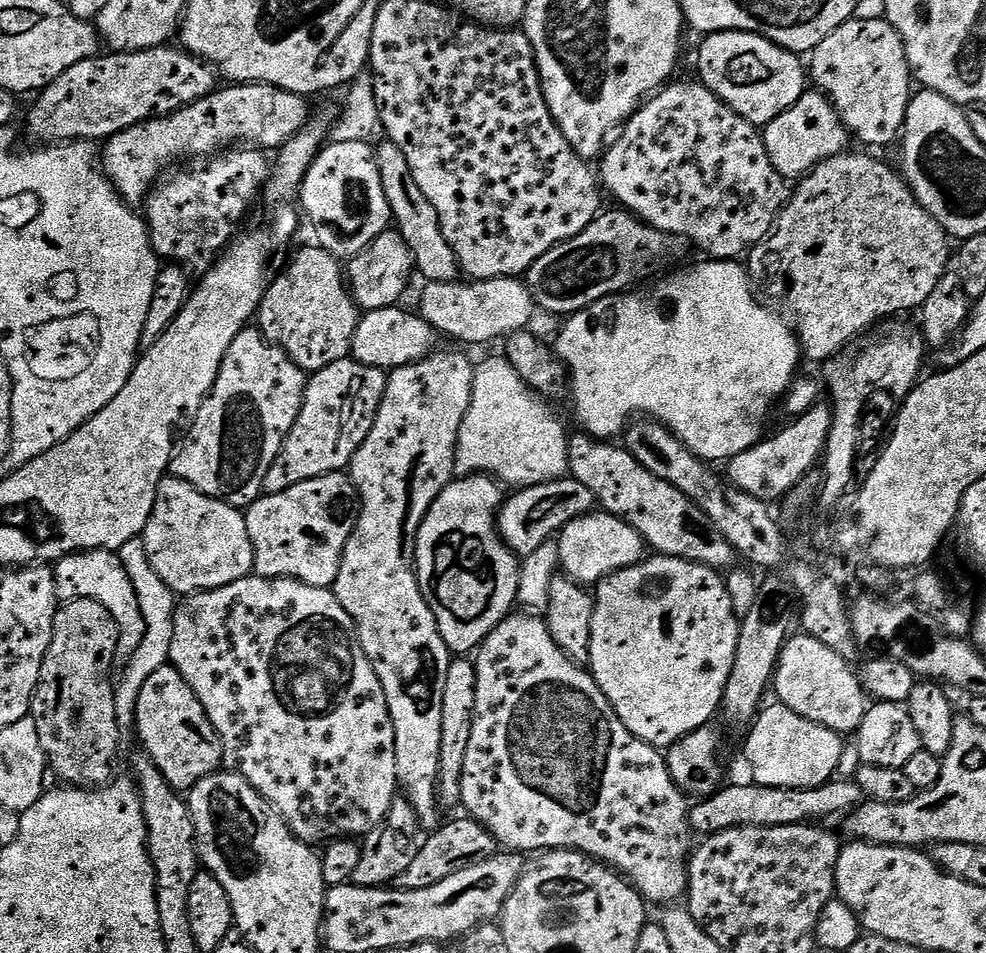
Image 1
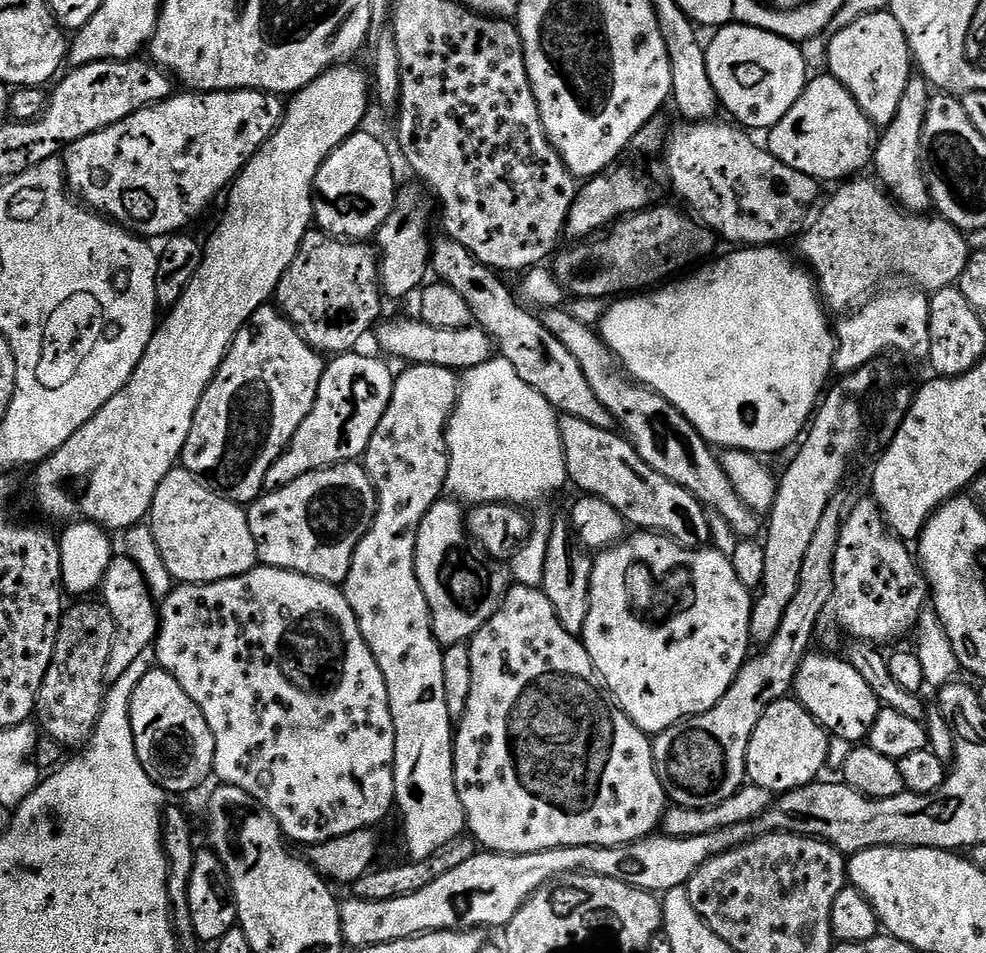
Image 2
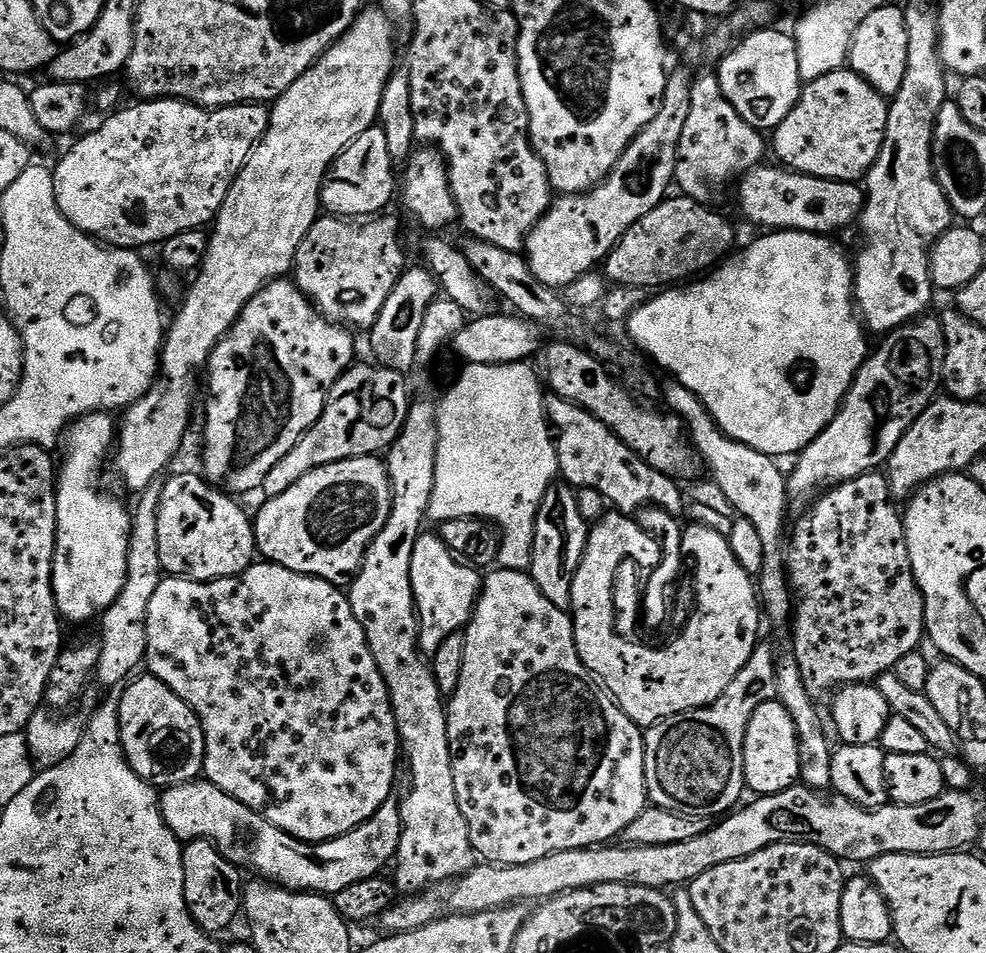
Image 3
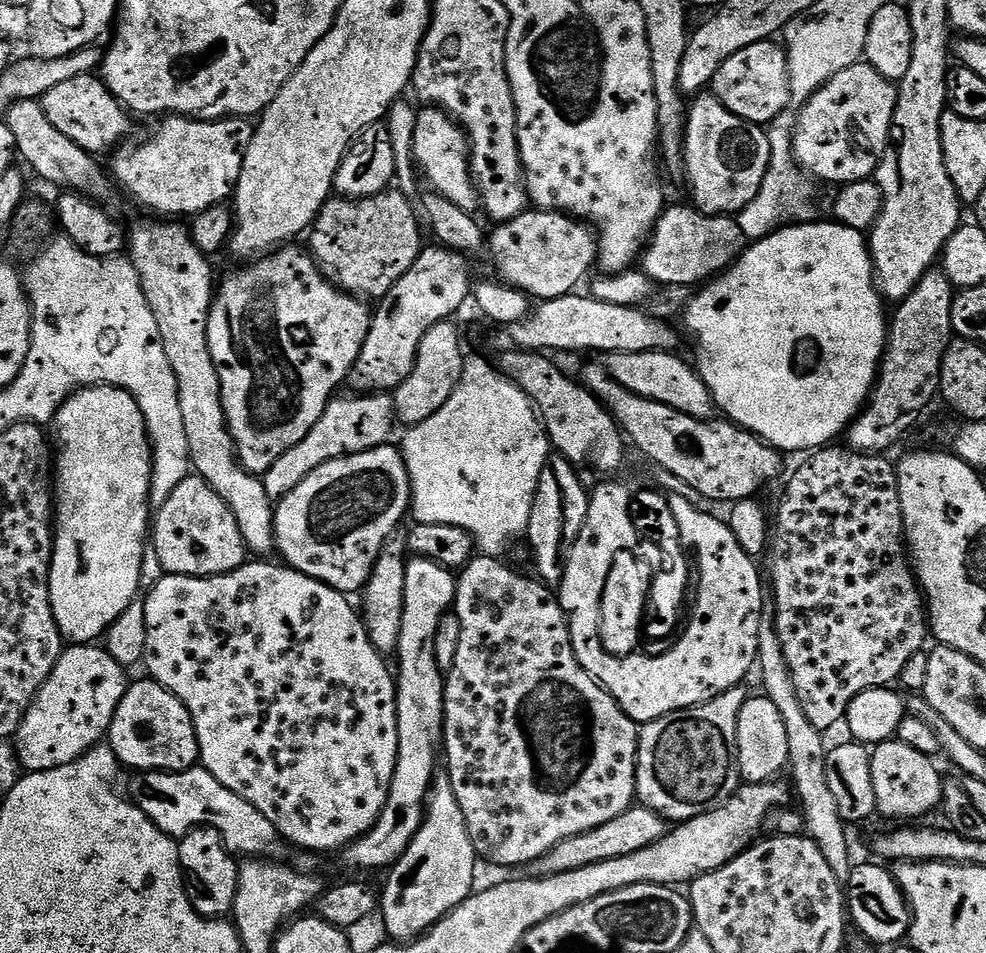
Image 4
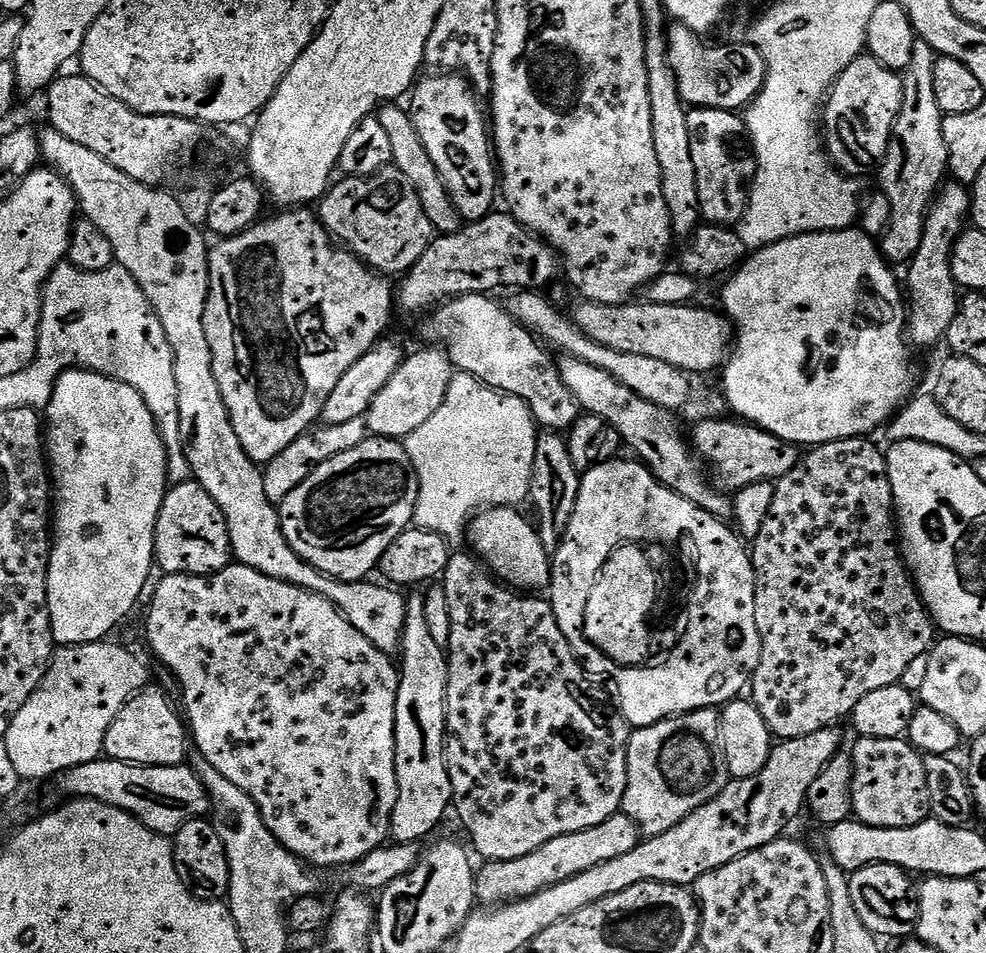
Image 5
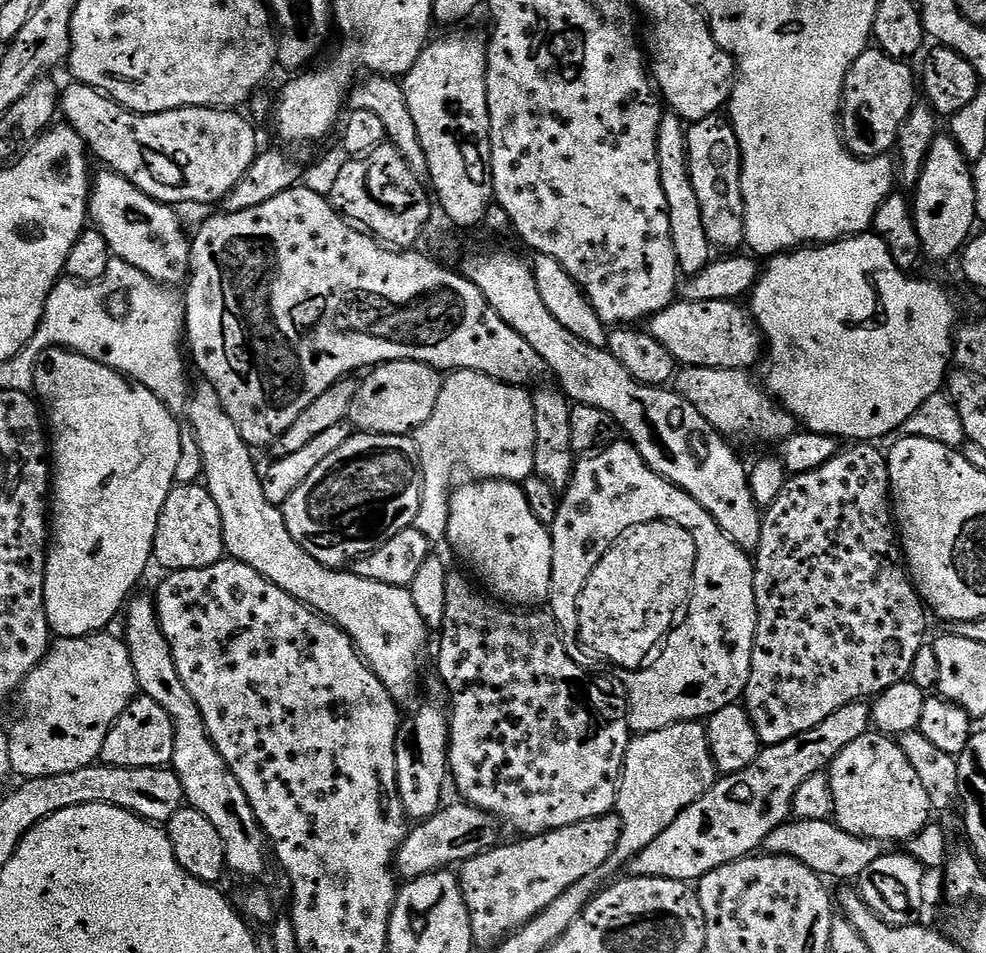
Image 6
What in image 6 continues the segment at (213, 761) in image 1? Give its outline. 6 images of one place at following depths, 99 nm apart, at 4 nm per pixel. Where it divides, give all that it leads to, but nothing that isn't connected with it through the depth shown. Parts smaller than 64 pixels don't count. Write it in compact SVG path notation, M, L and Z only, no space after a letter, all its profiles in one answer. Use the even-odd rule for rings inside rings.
M140 694L122 710L106 742L102 742L99 763L112 768L167 768L174 758L174 722L154 698Z

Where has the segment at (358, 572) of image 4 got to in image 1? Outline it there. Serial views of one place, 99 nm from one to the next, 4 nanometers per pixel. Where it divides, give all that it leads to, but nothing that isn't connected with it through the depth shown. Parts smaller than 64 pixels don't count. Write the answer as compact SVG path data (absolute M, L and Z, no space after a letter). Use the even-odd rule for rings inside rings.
M343 471L331 472L329 476L319 476L298 486L290 486L290 490L282 490L278 494L261 495L244 512L246 530L254 546L255 575L270 578L284 576L288 580L301 580L310 586L332 588L342 566L346 542L350 542L350 534L354 534L359 517L360 493Z

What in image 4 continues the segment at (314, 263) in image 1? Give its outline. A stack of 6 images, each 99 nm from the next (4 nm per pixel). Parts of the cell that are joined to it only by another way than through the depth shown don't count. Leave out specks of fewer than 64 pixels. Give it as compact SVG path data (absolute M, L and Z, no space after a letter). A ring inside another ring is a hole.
M392 191L377 196L330 198L310 229L311 255L324 275L351 295L382 298L414 266L422 251L417 209L412 209L402 193Z

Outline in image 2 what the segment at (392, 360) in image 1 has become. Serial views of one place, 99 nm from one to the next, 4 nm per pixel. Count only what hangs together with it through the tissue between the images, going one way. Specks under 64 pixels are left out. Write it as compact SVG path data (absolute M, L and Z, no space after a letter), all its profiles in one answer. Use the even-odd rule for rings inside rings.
M419 318L386 320L375 329L374 337L376 336L377 342L380 343L381 350L379 349L379 351L393 361L395 361L394 359L405 360L403 363L408 366L413 364L442 366L449 368L454 373L463 374L468 369L482 366L482 362L493 359L494 345L492 339L479 326L439 328L438 326L430 326Z

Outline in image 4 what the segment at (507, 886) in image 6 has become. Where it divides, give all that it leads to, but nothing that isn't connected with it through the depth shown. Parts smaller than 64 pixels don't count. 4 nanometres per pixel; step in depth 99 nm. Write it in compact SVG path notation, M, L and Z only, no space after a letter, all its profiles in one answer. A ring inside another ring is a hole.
M633 806L618 814L618 818L610 818L610 822L594 830L558 842L558 846L554 846L545 856L535 861L535 875L540 878L551 878L554 874L562 874L566 870L594 866L594 862L610 862L610 858L626 858L626 854L634 854L634 850L646 850L646 846L654 846L669 831L669 821L663 816L649 808Z

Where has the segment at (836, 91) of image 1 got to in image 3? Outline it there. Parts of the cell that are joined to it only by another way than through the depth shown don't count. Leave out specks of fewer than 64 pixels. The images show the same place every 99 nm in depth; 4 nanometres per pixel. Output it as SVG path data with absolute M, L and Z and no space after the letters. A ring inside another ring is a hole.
M889 6L874 10L870 18L858 26L852 35L852 43L848 46L847 67L857 72L881 96L891 98L902 86L902 78L906 78L908 65L908 35L904 21L904 8Z

